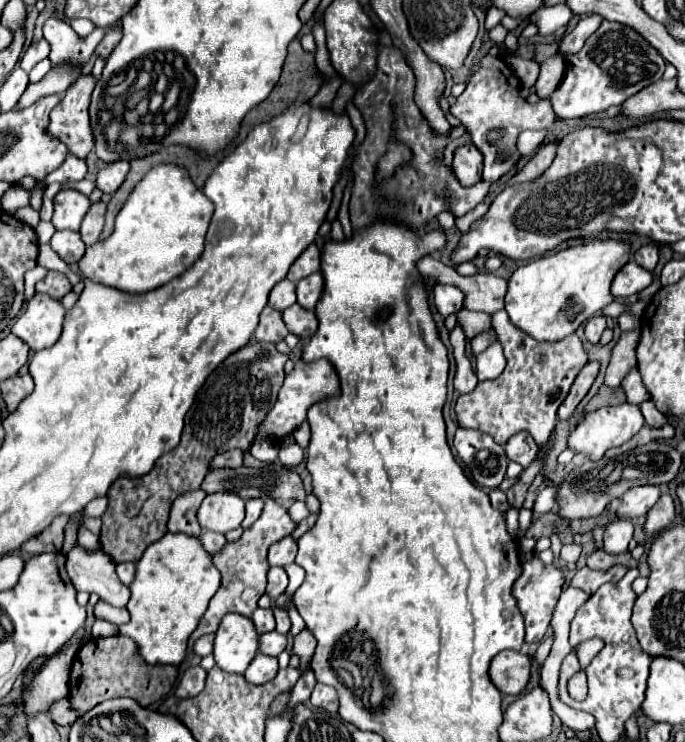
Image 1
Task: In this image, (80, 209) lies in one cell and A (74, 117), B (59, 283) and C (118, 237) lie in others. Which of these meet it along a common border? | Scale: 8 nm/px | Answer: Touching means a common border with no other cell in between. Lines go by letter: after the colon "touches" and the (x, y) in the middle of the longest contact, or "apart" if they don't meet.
A: apart
B: apart
C: apart

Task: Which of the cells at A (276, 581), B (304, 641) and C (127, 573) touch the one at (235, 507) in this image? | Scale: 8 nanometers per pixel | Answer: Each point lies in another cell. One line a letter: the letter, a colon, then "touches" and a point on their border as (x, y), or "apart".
A: apart
B: apart
C: apart

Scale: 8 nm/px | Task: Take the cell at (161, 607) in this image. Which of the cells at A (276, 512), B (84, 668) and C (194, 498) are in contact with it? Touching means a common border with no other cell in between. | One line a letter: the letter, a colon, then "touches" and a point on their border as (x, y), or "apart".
A: touches (208, 601)
B: touches (141, 656)
C: touches (183, 532)

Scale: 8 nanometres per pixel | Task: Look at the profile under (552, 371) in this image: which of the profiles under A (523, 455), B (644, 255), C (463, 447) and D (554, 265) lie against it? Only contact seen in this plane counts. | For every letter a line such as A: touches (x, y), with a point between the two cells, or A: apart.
A: touches (524, 431)
B: apart
C: touches (483, 432)
D: touches (530, 335)

